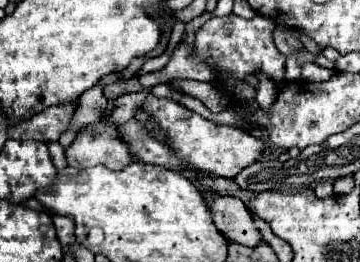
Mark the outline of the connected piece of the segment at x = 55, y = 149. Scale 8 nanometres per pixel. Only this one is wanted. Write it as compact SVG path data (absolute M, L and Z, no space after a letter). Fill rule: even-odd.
M47 142L47 148L49 148L49 154L51 154L51 160L57 168L65 168L67 162L65 162L65 152L63 152L63 146L59 142Z

